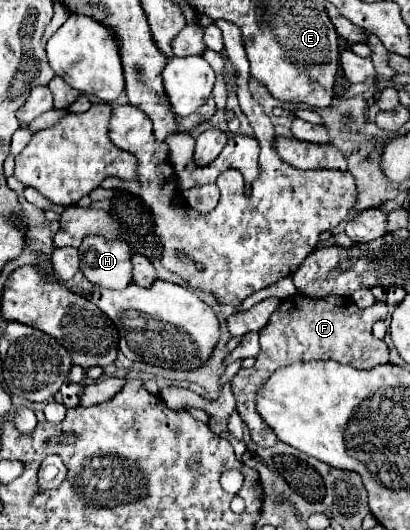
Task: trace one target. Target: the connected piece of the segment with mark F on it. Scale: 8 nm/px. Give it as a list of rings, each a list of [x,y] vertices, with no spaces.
[[[293,294],[279,304],[271,314],[269,322],[259,330],[261,352],[251,368],[243,368],[231,380],[231,390],[237,400],[235,410],[251,432],[251,440],[257,446],[275,446],[279,438],[265,424],[261,414],[255,408],[257,390],[265,384],[271,372],[303,360],[335,360],[339,364],[349,364],[353,368],[373,368],[377,364],[389,362],[389,348],[383,340],[377,340],[371,332],[375,320],[385,318],[387,306],[375,302],[371,308],[357,308],[351,298],[345,296],[327,296],[327,298],[309,298],[305,294]]]

